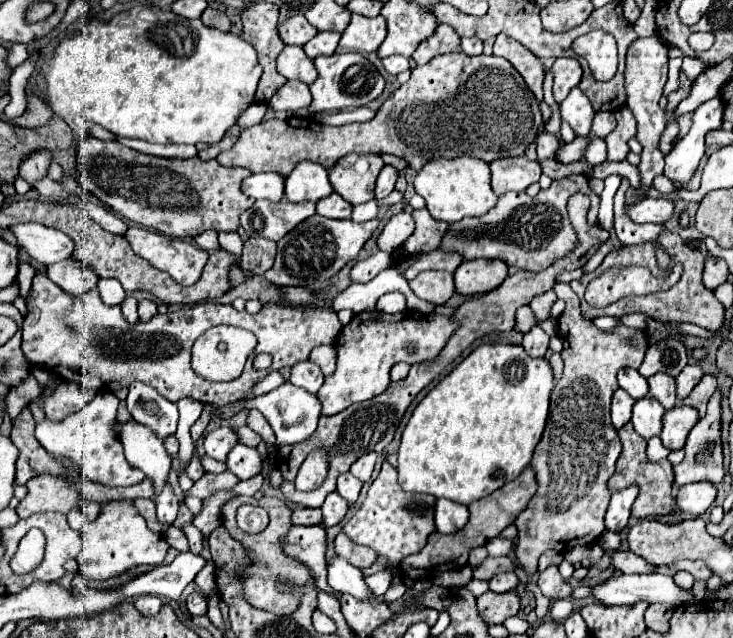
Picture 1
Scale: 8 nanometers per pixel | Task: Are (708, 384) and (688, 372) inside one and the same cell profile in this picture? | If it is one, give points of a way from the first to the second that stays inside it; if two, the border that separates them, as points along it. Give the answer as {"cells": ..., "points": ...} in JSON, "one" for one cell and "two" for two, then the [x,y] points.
{"cells":"two","points":[[681,401],[682,399],[685,399],[693,391],[693,388],[695,388],[695,386],[699,384],[699,382],[703,379],[704,375]]}

